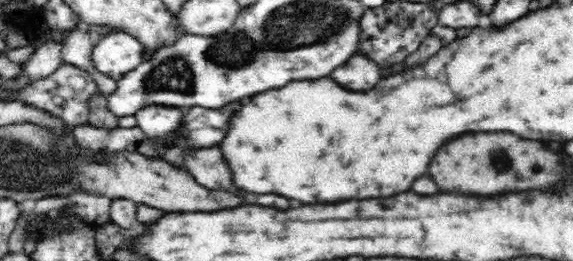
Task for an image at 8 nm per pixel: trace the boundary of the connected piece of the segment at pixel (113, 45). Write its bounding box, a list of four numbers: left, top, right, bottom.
[92,32,146,80]

